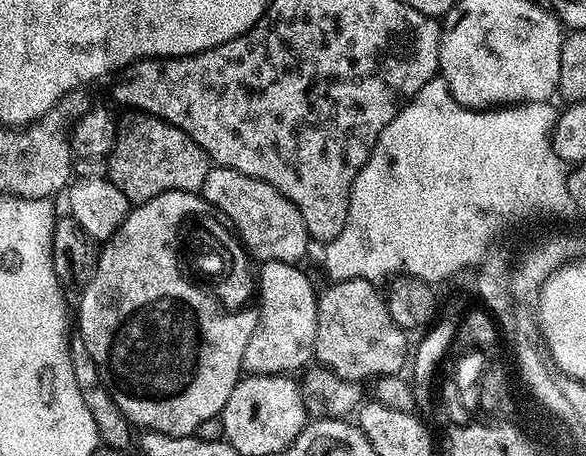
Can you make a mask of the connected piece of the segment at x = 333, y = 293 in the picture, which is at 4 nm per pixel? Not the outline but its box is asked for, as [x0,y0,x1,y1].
[313,279,407,383]

